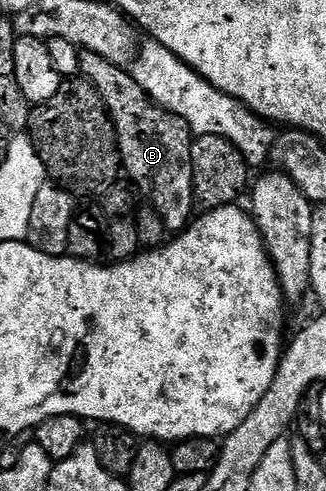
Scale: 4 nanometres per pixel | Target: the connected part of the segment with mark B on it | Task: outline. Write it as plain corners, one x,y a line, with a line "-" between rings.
82,51
80,73
100,93
110,113
125,176
147,195
169,232
187,229
196,211
191,159
194,134
188,123
154,103
131,72
99,54

